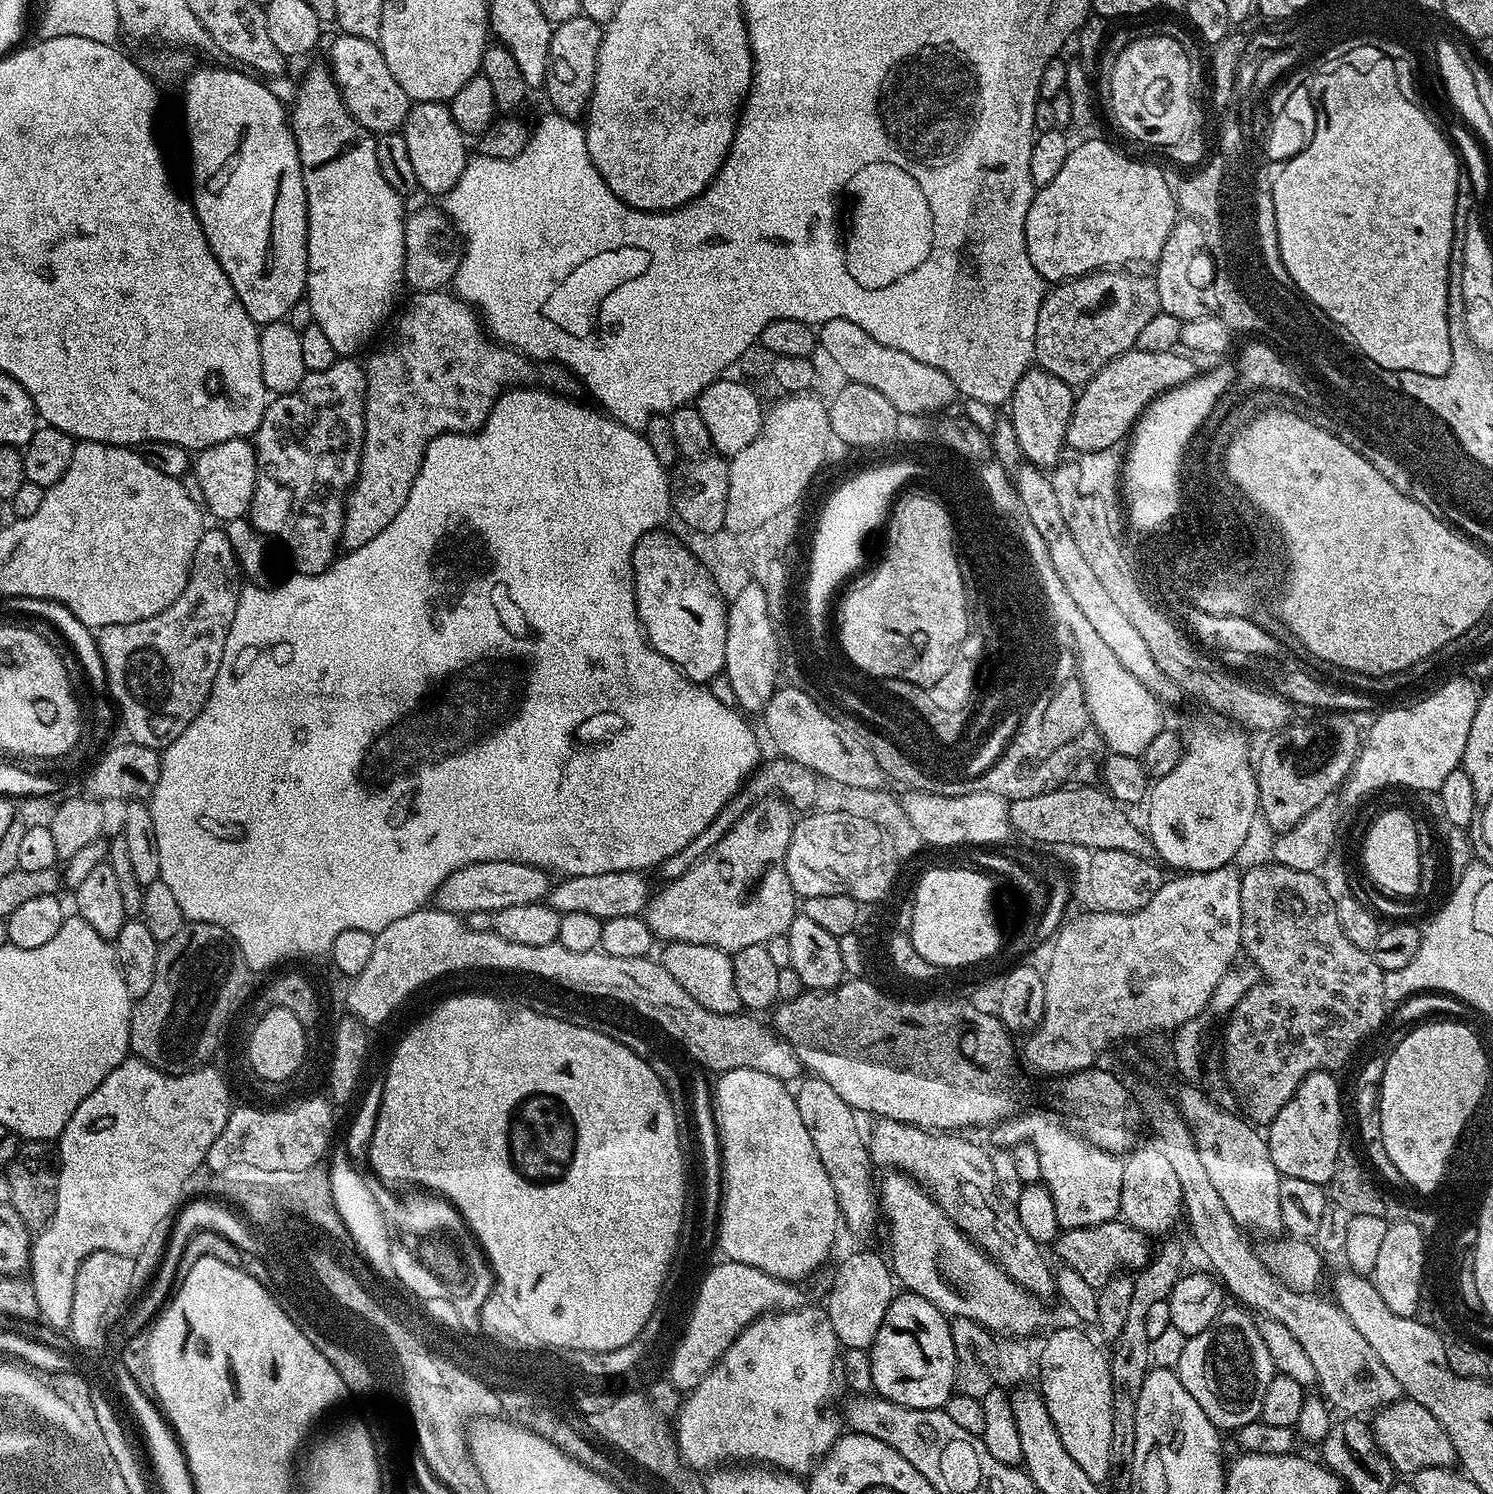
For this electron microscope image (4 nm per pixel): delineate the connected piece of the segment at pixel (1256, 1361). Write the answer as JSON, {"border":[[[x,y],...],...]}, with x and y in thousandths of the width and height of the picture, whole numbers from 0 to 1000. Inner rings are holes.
{"border":[[[820,875],[812,886],[805,890],[805,893],[796,895],[794,904],[792,904],[792,909],[789,909],[786,916],[792,928],[794,928],[797,936],[800,936],[802,941],[805,941],[805,946],[810,949],[810,952],[815,957],[820,957],[820,956],[827,957],[843,950],[845,938],[848,936],[848,928],[851,928],[851,925],[856,920],[851,904],[845,897],[842,882],[835,875],[827,875]]]}

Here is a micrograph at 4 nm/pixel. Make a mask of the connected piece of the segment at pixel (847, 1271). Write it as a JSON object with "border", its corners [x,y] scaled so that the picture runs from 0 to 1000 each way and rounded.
{"border":[[[571,838],[560,849],[557,854],[557,862],[553,865],[555,884],[566,903],[583,903],[587,889],[593,880],[599,867],[599,855],[595,844],[587,838]]]}

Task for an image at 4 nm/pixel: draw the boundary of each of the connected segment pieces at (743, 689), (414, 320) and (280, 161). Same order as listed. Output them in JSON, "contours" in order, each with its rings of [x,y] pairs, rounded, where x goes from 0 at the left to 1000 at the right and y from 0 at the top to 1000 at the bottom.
{"contours":[[[[506,390],[499,392],[496,397],[490,400],[488,404],[486,443],[484,450],[492,459],[494,472],[499,477],[511,477],[524,452],[524,445],[522,446],[524,429],[521,425],[521,418],[517,415],[517,411],[518,408],[515,406],[514,398]]],[[[300,194],[279,195],[276,199],[265,217],[263,231],[245,241],[246,268],[244,270],[244,301],[241,305],[241,317],[232,333],[228,358],[228,365],[233,368],[245,365],[248,360],[256,357],[264,349],[267,341],[272,339],[275,325],[289,295],[297,289],[318,289],[324,284],[336,263],[358,255],[356,254],[360,244],[354,239],[330,228],[319,207],[311,201]]],[[[134,46],[127,52],[126,57],[123,59],[123,86],[126,88],[126,104],[129,106],[127,136],[131,141],[131,145],[143,173],[146,173],[151,186],[154,186],[154,191],[157,191],[157,197],[159,202],[162,202],[165,210],[167,210],[167,213],[172,218],[176,218],[190,215],[194,207],[200,201],[204,200],[206,192],[206,133],[204,127],[200,98],[196,89],[192,70],[190,70],[178,57],[173,56],[177,55],[172,53],[171,50],[163,47],[158,48],[161,48],[155,48],[153,46]]]]}

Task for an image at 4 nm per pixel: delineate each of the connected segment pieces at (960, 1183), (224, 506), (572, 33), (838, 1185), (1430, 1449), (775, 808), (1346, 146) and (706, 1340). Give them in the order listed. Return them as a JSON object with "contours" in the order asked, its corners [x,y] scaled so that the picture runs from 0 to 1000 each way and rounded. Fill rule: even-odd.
{"contours":[[[[591,748],[587,749],[586,752],[587,755],[583,756],[583,760],[589,763],[589,768],[587,768],[587,771],[589,771],[589,776],[597,776],[597,783],[610,787],[640,818],[640,821],[661,838],[670,849],[691,867],[702,871],[708,867],[706,849],[702,847],[697,836],[699,835],[687,826],[686,817],[680,809],[670,803],[661,770],[659,772],[655,766],[645,763],[643,759],[625,759],[618,755],[615,758],[608,758],[608,752],[601,752]]],[[[165,294],[146,296],[140,300],[133,301],[130,308],[130,315],[135,325],[136,339],[140,343],[142,342],[147,349],[165,346],[171,322],[171,301]]],[[[388,10],[372,17],[367,34],[367,50],[366,60],[370,73],[376,78],[388,79],[392,77],[394,68],[397,66],[397,58],[399,54],[399,39],[405,19],[399,16],[395,11]]],[[[541,719],[533,727],[532,733],[534,746],[543,759],[543,764],[545,764],[548,778],[551,778],[551,783],[553,783],[558,795],[565,821],[568,821],[573,827],[581,827],[586,823],[587,817],[588,819],[588,810],[585,782],[583,781],[579,761],[576,761],[576,755],[573,753],[574,745],[569,739],[564,738],[563,734],[554,724],[551,724],[551,722]]],[[[938,936],[934,940],[928,940],[918,948],[918,955],[925,973],[932,979],[932,982],[936,986],[948,987],[953,983],[972,983],[976,979],[975,971],[969,957],[964,953],[963,949],[960,949],[960,947],[955,944],[955,941],[950,941],[950,938]]],[[[520,533],[507,535],[474,572],[459,585],[444,592],[445,594],[435,602],[431,615],[437,627],[448,631],[458,630],[476,633],[490,639],[499,633],[512,633],[518,627],[526,626],[529,617],[534,612],[534,600],[529,593],[526,581],[526,569],[528,568],[532,550],[531,541],[527,536]]],[[[892,48],[892,54],[889,52],[885,52],[883,54],[883,58],[885,59],[885,62],[883,64],[881,96],[878,96],[876,102],[873,102],[873,104],[871,104],[871,107],[868,107],[868,110],[865,110],[865,112],[863,112],[863,115],[860,115],[860,118],[857,118],[857,123],[855,123],[855,135],[853,135],[853,143],[855,144],[855,161],[859,175],[861,176],[861,181],[864,184],[868,185],[871,187],[871,193],[876,203],[893,212],[896,219],[904,224],[908,234],[912,236],[915,240],[919,240],[923,245],[930,246],[931,248],[949,248],[950,250],[955,250],[956,252],[969,252],[972,244],[971,226],[969,220],[970,179],[972,177],[972,167],[975,162],[975,147],[977,143],[975,128],[978,126],[978,118],[979,120],[979,110],[977,106],[977,102],[971,96],[971,92],[967,91],[962,86],[961,80],[958,77],[952,79],[951,76],[948,75],[945,70],[942,70],[940,64],[937,64],[935,62],[934,56],[930,58],[930,48],[919,48],[919,52],[910,52],[910,48]]],[[[485,843],[477,847],[477,854],[474,855],[472,863],[469,865],[469,871],[466,873],[466,881],[463,881],[463,889],[461,889],[461,897],[455,900],[455,905],[449,907],[451,917],[466,917],[466,921],[470,917],[476,917],[485,905],[504,885],[510,881],[523,877],[540,876],[547,872],[553,867],[553,860],[542,859],[537,861],[533,858],[522,857],[513,853],[505,847],[497,845]]]]}

